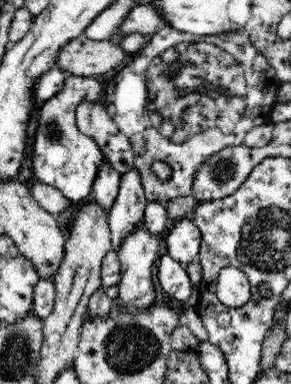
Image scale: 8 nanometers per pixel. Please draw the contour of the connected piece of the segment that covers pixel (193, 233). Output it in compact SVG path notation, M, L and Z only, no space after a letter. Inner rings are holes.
M188 218L177 220L166 236L166 253L186 265L198 259L202 233Z

